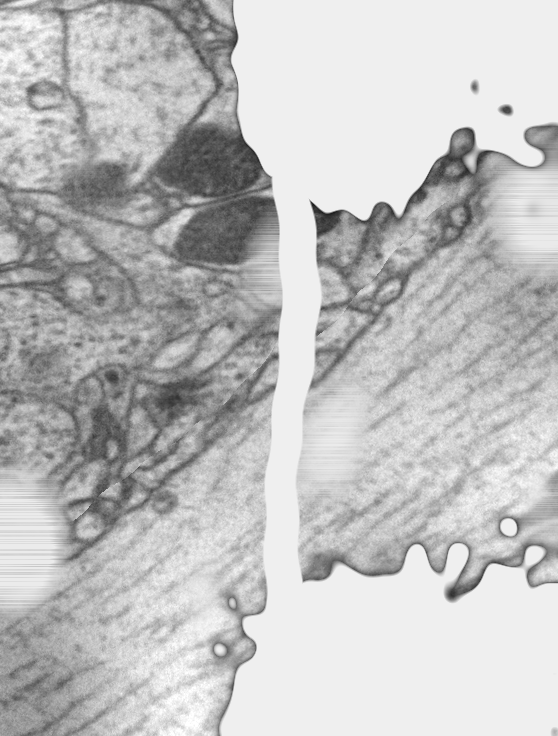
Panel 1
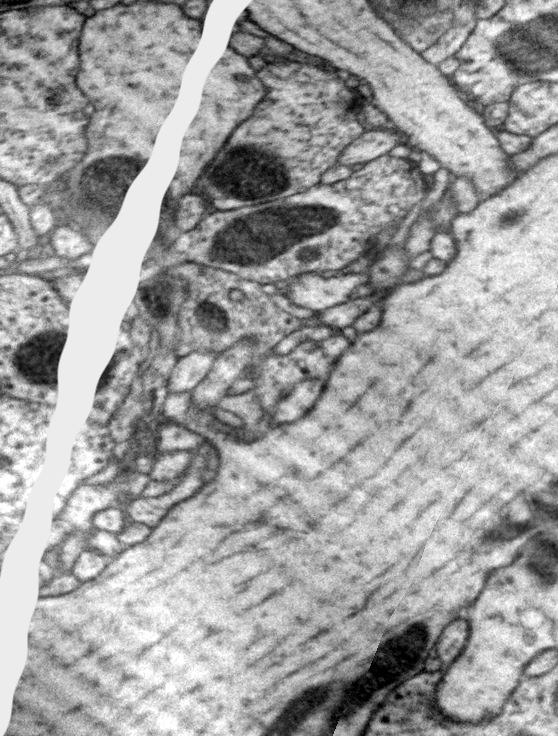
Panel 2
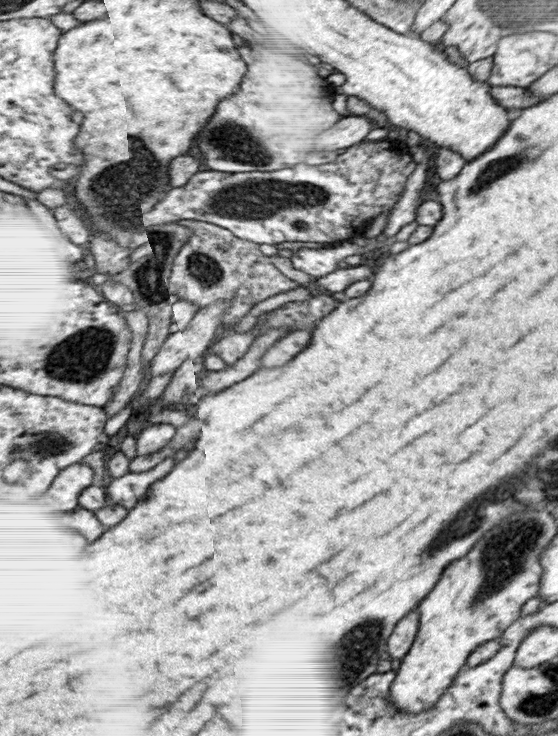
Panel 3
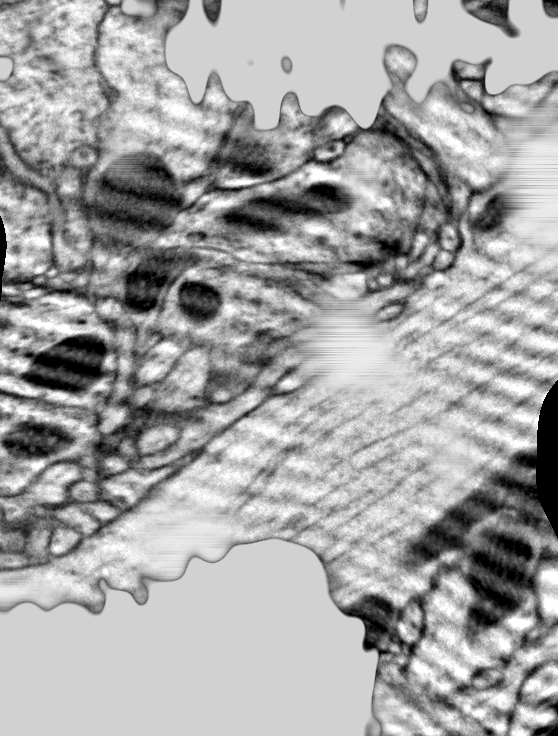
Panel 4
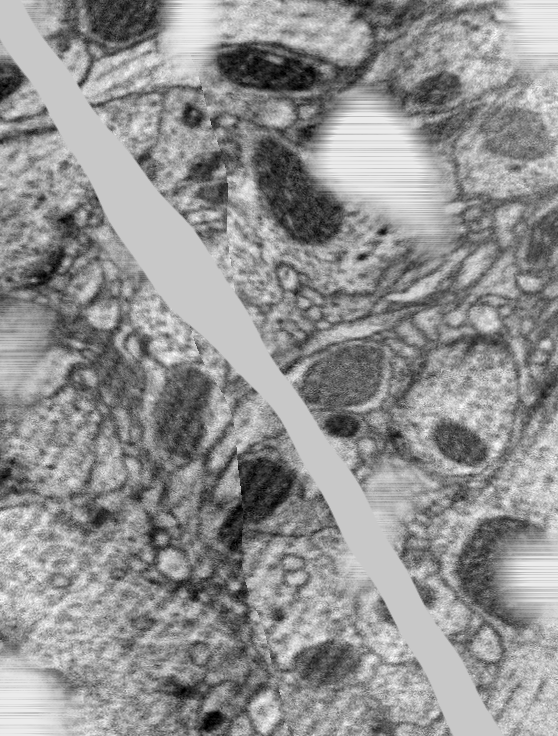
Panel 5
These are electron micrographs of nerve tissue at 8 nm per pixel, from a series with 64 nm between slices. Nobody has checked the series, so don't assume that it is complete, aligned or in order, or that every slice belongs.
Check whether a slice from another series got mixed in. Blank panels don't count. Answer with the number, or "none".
5

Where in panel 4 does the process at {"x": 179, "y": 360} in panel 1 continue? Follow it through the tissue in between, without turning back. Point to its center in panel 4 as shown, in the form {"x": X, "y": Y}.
{"x": 160, "y": 360}

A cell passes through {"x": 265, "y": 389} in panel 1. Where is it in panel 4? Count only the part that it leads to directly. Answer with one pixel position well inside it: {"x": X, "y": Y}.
{"x": 291, "y": 382}

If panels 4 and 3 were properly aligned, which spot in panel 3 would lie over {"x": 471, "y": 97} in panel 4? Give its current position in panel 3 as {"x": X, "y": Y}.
{"x": 477, "y": 77}

